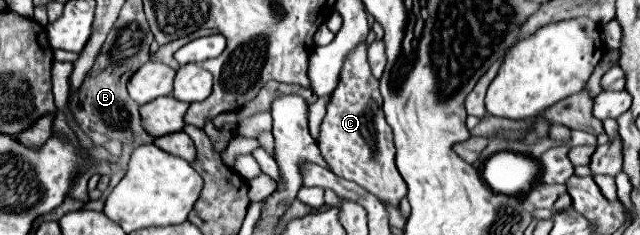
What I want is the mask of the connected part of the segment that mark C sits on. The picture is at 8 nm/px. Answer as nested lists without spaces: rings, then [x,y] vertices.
[[[358,45],[344,61],[340,83],[326,107],[318,147],[332,173],[358,183],[384,203],[398,205],[406,195],[408,187],[394,165],[396,147],[392,129],[386,123],[382,111],[380,81],[370,73],[370,65],[366,61],[366,45]]]

